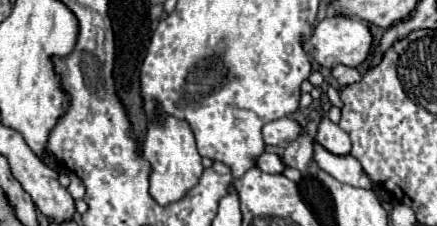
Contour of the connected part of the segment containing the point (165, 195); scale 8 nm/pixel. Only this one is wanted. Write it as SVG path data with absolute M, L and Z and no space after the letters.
M165 117L161 123L155 119L149 125L145 145L143 145L143 157L151 165L149 173L149 195L159 203L159 205L171 205L175 201L181 201L199 181L203 165L201 165L201 155L197 153L193 133L185 121L177 121L173 117Z

